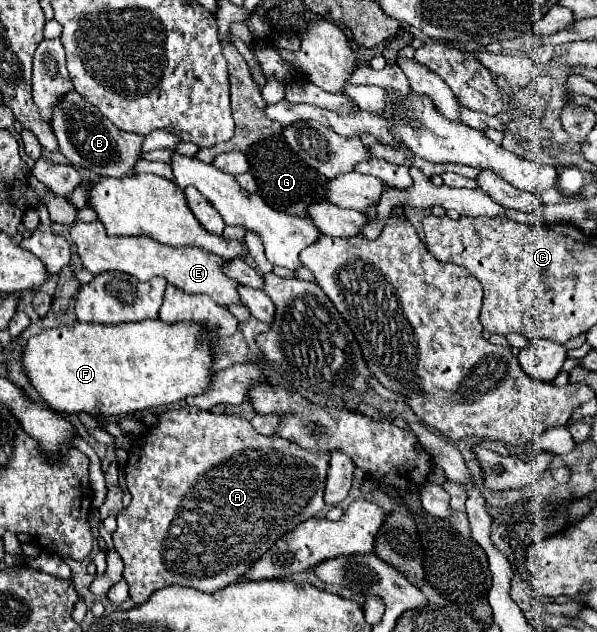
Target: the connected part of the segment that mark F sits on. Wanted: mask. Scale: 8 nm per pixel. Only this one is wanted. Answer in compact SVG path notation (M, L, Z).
M157 320L115 326L75 322L69 326L55 326L43 330L37 336L31 336L21 354L21 366L33 388L57 412L75 416L81 412L91 416L133 414L145 408L167 406L193 394L203 394L209 388L209 378L213 374L211 342L199 342L201 334L205 334L201 326L189 326L187 322L177 326L165 326Z

